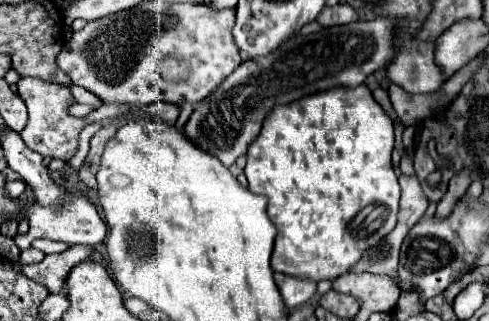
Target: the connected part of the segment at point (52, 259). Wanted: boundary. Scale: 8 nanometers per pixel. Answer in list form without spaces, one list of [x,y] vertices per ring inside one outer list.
[[[78,244],[62,254],[50,254],[38,264],[28,264],[22,268],[22,272],[30,280],[46,286],[50,294],[58,294],[64,290],[62,280],[66,280],[66,272],[70,272],[70,268],[74,268],[74,264],[88,260],[92,252],[94,252],[94,246]]]

